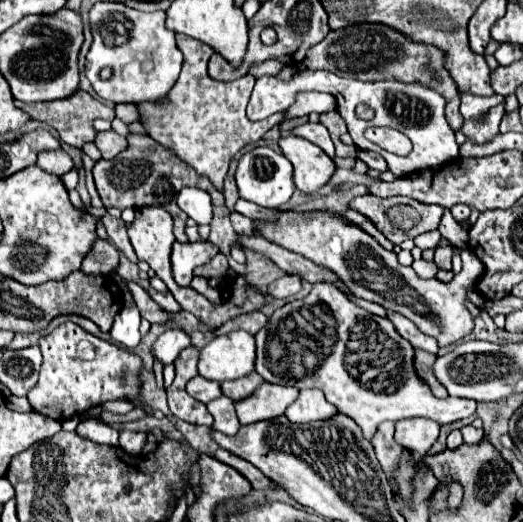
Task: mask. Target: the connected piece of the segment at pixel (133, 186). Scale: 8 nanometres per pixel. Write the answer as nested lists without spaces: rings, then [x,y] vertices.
[[[140,134],[128,136],[128,150],[118,154],[118,158],[96,162],[94,182],[104,206],[116,206],[120,210],[142,208],[142,206],[164,208],[174,220],[174,236],[178,242],[188,242],[188,236],[184,232],[186,216],[176,204],[176,196],[184,186],[196,186],[210,192],[214,206],[224,204],[224,194],[216,190],[208,178],[202,178],[194,168],[186,166],[186,162],[182,162],[172,150],[166,150],[160,142],[154,142],[150,136],[140,136]]]

